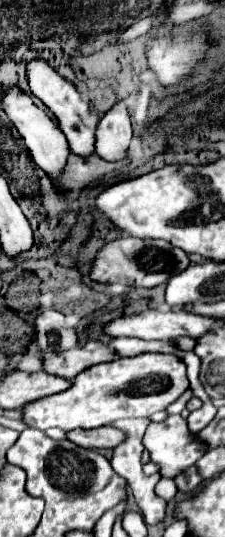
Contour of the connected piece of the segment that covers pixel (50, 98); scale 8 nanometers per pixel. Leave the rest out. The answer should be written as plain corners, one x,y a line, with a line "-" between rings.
32,59
32,61
28,61
28,65
26,65
26,79
28,79
32,95
36,95
56,115
58,125
60,125
62,133
66,135
66,139
70,143
70,149
76,155
88,157
94,151
94,141
96,141
94,139
94,129
96,129
98,119
90,117
88,103
80,97
80,93
76,91
76,87
70,81
66,81
64,77
60,77
44,59

